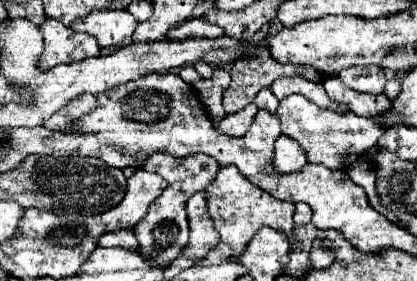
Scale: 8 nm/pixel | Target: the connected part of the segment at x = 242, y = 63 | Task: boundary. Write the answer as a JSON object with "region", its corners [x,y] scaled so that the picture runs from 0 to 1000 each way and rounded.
{"region":[[[626,164],[621,171],[621,185],[607,199],[607,206],[573,206],[564,228],[559,228],[559,242],[554,242],[554,306],[544,313],[544,327],[540,327],[540,363],[535,363],[535,377],[540,377],[540,399],[573,399],[573,391],[583,391],[592,370],[602,370],[607,356],[612,356],[612,342],[616,342],[616,327],[621,320],[631,320],[631,313],[645,313],[650,299],[655,299],[655,285],[664,285],[664,278],[674,278],[674,270],[722,270],[722,278],[731,278],[731,285],[746,285],[746,292],[775,292],[775,270],[755,249],[755,242],[741,242],[741,235],[717,235],[717,228],[669,228],[669,221],[659,221],[655,206],[650,206],[650,192],[645,192],[645,178],[640,178],[640,164]]]}

